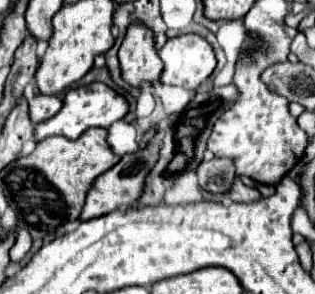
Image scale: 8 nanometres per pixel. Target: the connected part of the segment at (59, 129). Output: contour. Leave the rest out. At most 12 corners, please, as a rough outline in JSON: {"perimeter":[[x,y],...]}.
{"perimeter":[[104,82],[70,88],[36,140],[110,128],[128,102]]}

